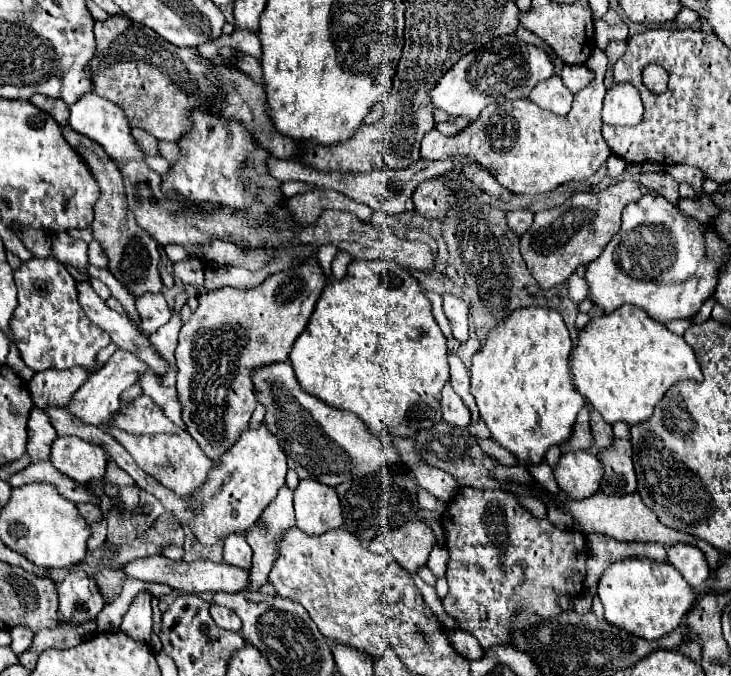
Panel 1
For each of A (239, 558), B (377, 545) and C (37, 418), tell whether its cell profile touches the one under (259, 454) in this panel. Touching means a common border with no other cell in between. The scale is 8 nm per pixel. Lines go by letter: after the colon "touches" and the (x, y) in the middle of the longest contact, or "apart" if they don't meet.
A: touches (233, 533)
B: apart
C: touches (51, 423)

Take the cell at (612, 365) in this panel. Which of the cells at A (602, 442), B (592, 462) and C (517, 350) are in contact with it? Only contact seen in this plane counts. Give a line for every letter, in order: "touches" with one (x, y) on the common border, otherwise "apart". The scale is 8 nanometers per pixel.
A: touches (599, 413)
B: apart
C: touches (572, 378)

